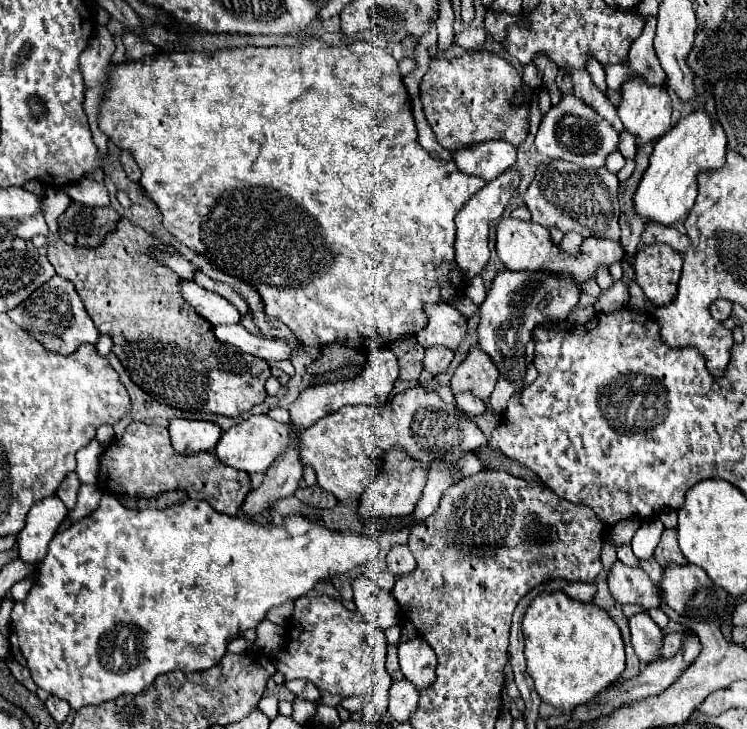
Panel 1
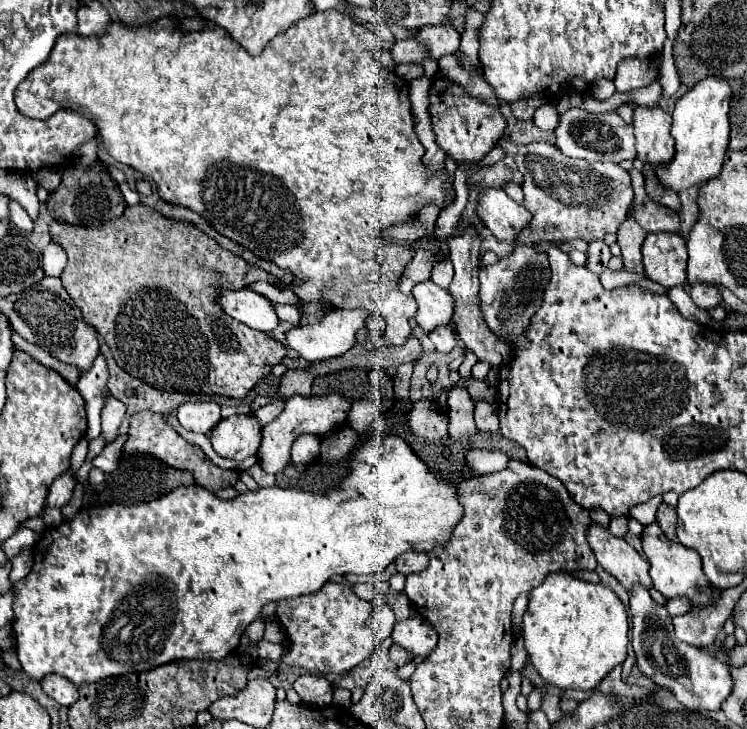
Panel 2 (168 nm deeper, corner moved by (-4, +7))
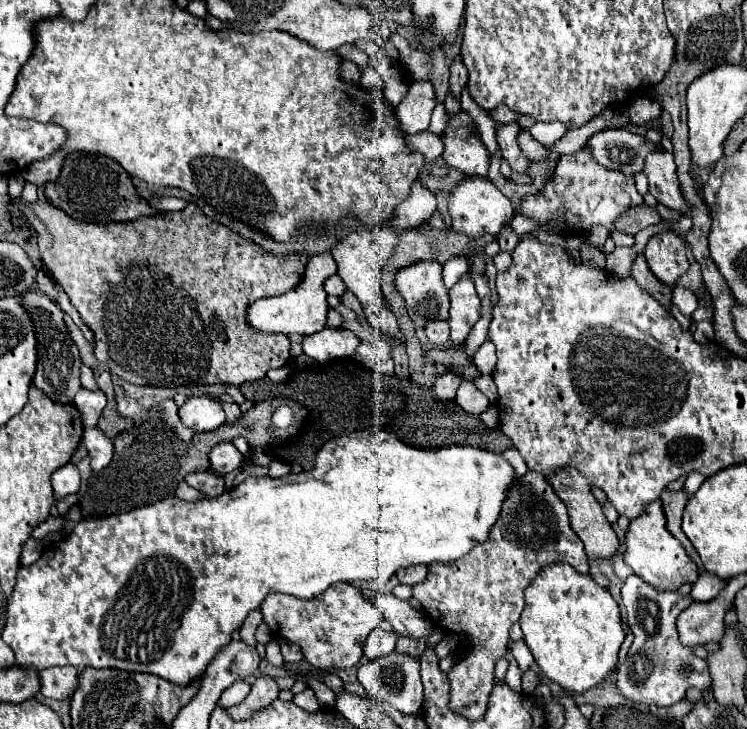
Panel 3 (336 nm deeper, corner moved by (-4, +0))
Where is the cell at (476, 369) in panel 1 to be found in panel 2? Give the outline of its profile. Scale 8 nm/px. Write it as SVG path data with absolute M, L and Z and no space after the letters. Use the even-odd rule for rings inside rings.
M466 230L464 236L450 238L450 260L454 264L454 278L450 282L448 292L456 300L456 310L452 314L452 322L456 324L456 334L458 338L466 344L468 350L472 350L478 360L490 362L494 368L500 368L504 362L508 364L512 360L512 346L504 344L504 340L496 338L492 330L488 330L488 324L484 322L480 314L480 298L478 298L478 266L480 266L480 238L474 234L474 230Z

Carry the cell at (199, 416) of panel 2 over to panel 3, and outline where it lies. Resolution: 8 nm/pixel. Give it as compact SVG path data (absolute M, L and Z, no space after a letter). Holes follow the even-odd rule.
M190 397L178 409L178 417L194 433L206 433L218 429L224 423L224 411L212 397Z

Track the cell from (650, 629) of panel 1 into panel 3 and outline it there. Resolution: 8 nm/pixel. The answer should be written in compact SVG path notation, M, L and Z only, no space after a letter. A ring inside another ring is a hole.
M630 575L622 585L622 601L628 611L628 625L634 633L634 643L628 651L628 659L616 671L618 693L646 705L670 707L686 699L686 691L696 687L702 693L712 695L712 675L708 663L694 655L692 649L680 645L676 633L676 617L692 603L690 595L682 597L676 591L658 593L652 585Z

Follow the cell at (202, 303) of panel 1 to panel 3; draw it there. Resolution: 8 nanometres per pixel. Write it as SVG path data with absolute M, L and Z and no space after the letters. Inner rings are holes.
M322 253L312 257L306 263L306 275L304 281L288 291L286 295L280 297L266 297L266 299L258 299L254 303L248 305L246 309L246 321L248 325L252 325L252 329L260 331L260 333L298 333L298 335L312 335L320 329L326 327L326 313L328 313L328 303L326 303L326 293L324 293L324 279L336 273L336 261L332 259L330 253Z

